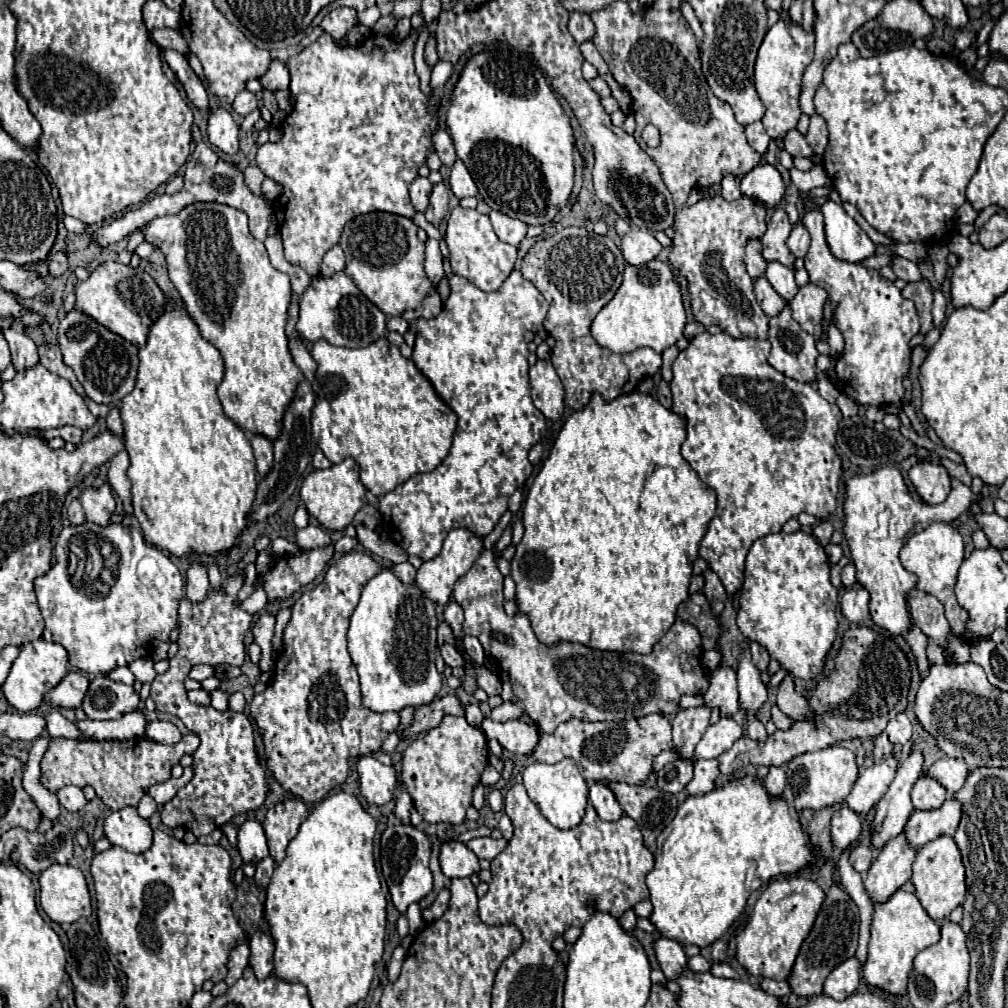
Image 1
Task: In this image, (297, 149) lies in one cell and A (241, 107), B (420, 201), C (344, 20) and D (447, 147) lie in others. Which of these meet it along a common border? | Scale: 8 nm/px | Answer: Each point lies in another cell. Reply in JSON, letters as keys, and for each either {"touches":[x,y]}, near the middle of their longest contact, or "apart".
{"A":"apart","B":{"touches":[409,196]},"C":{"touches":[330,34]},"D":{"touches":[431,139]}}

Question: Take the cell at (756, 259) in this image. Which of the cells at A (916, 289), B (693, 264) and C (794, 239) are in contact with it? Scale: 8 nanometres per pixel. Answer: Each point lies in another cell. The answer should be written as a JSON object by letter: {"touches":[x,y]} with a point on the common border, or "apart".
{"A":"apart","B":{"touches":[743,258]},"C":"apart"}

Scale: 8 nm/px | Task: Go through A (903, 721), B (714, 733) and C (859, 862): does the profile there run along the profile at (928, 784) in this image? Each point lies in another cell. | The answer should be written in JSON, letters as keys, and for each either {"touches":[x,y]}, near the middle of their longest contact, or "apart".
{"A":"apart","B":"apart","C":"apart"}

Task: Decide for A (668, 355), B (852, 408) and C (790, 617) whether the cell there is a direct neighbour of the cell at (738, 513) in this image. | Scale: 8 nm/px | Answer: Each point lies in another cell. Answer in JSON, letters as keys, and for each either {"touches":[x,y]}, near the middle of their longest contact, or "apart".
{"A":{"touches":[672,365]},"B":{"touches":[839,410]},"C":{"touches":[747,554]}}

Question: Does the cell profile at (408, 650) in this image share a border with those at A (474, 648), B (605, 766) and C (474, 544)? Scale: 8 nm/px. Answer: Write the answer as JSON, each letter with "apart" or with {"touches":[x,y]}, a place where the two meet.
{"A":"apart","B":"apart","C":{"touches":[423,594]}}

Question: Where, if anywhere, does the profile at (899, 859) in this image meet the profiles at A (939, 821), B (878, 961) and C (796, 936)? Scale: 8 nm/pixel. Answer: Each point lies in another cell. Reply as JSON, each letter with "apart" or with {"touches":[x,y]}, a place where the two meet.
{"A":{"touches":[908,843]},"B":{"touches":[888,899]},"C":"apart"}

